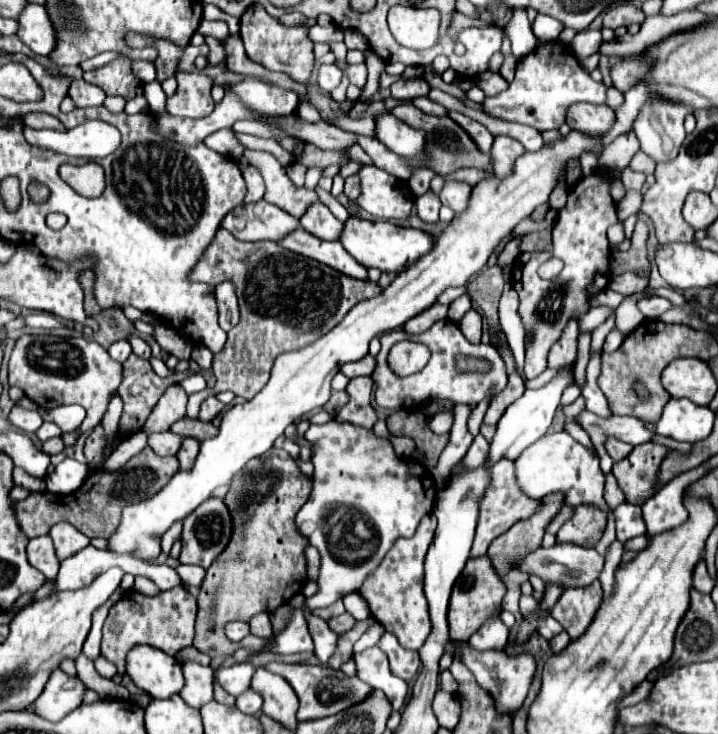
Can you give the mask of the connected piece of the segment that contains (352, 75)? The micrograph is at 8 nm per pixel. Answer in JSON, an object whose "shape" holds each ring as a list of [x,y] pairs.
{"shape":[[[354,64],[354,66],[348,66],[348,78],[350,78],[350,84],[354,86],[364,86],[366,84],[366,64]]]}

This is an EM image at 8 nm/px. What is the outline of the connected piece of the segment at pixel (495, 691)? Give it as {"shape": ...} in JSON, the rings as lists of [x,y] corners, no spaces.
{"shape":[[[462,642],[460,644],[460,660],[464,660],[466,668],[470,672],[474,672],[476,682],[492,696],[492,700],[496,704],[496,712],[500,712],[500,714],[510,712],[512,714],[512,712],[520,710],[520,706],[522,706],[522,702],[528,694],[534,670],[536,670],[536,664],[534,664],[532,656],[528,656],[528,654],[508,656],[504,650],[474,652],[474,648],[468,648],[468,642]]]}

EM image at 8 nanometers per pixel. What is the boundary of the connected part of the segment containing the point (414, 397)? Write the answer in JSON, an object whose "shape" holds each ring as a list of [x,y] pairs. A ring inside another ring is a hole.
{"shape":[[[438,320],[434,322],[426,332],[422,334],[416,334],[416,336],[410,336],[406,334],[404,330],[392,330],[392,332],[386,332],[384,336],[380,336],[380,342],[382,342],[382,350],[378,352],[376,356],[376,370],[372,372],[372,380],[376,384],[376,404],[386,408],[386,410],[400,410],[400,408],[412,408],[412,406],[418,406],[422,404],[424,400],[434,400],[434,398],[448,398],[456,404],[470,404],[470,406],[476,406],[492,386],[496,386],[494,394],[498,394],[504,386],[506,386],[506,366],[498,354],[498,350],[492,346],[492,344],[470,344],[464,334],[460,332],[460,328],[450,322],[450,320]],[[400,340],[414,340],[414,342],[422,342],[430,348],[432,356],[428,360],[428,364],[412,374],[412,376],[406,376],[406,378],[400,378],[396,376],[390,368],[388,368],[388,362],[386,362],[386,356],[390,352],[390,348],[400,342]],[[464,354],[464,356],[472,356],[472,358],[480,358],[480,360],[486,360],[490,362],[490,372],[458,372],[456,368],[456,358]]]}

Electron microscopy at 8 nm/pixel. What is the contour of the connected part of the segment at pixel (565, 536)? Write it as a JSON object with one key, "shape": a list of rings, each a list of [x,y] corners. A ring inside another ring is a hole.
{"shape":[[[588,504],[574,506],[572,518],[558,530],[556,540],[572,542],[578,546],[592,548],[606,528],[606,512],[592,508]]]}

